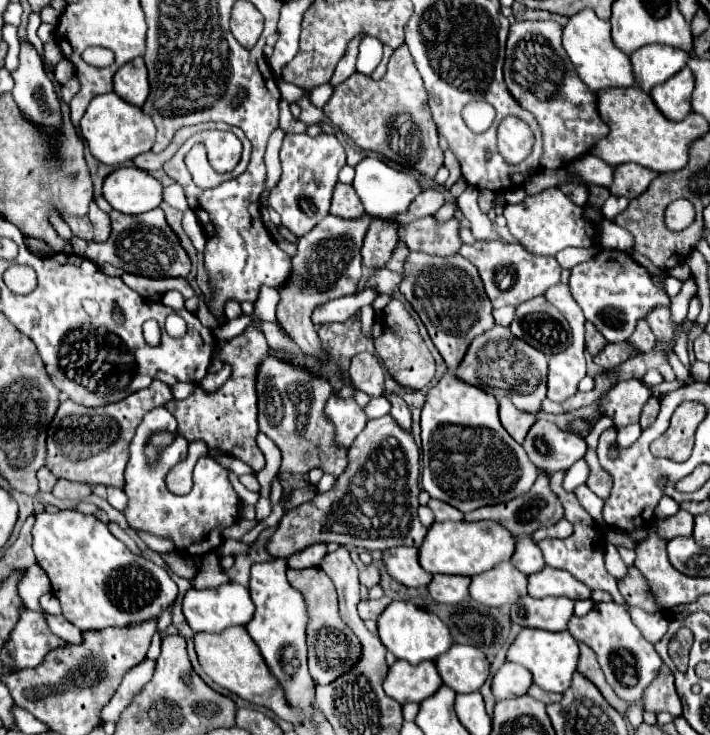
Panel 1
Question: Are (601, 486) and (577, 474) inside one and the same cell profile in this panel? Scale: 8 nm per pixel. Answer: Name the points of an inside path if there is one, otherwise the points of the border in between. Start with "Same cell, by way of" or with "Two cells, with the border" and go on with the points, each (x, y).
Two cells, with the border (584, 458), (587, 461), (587, 464), (590, 468), (590, 474), (585, 484)

